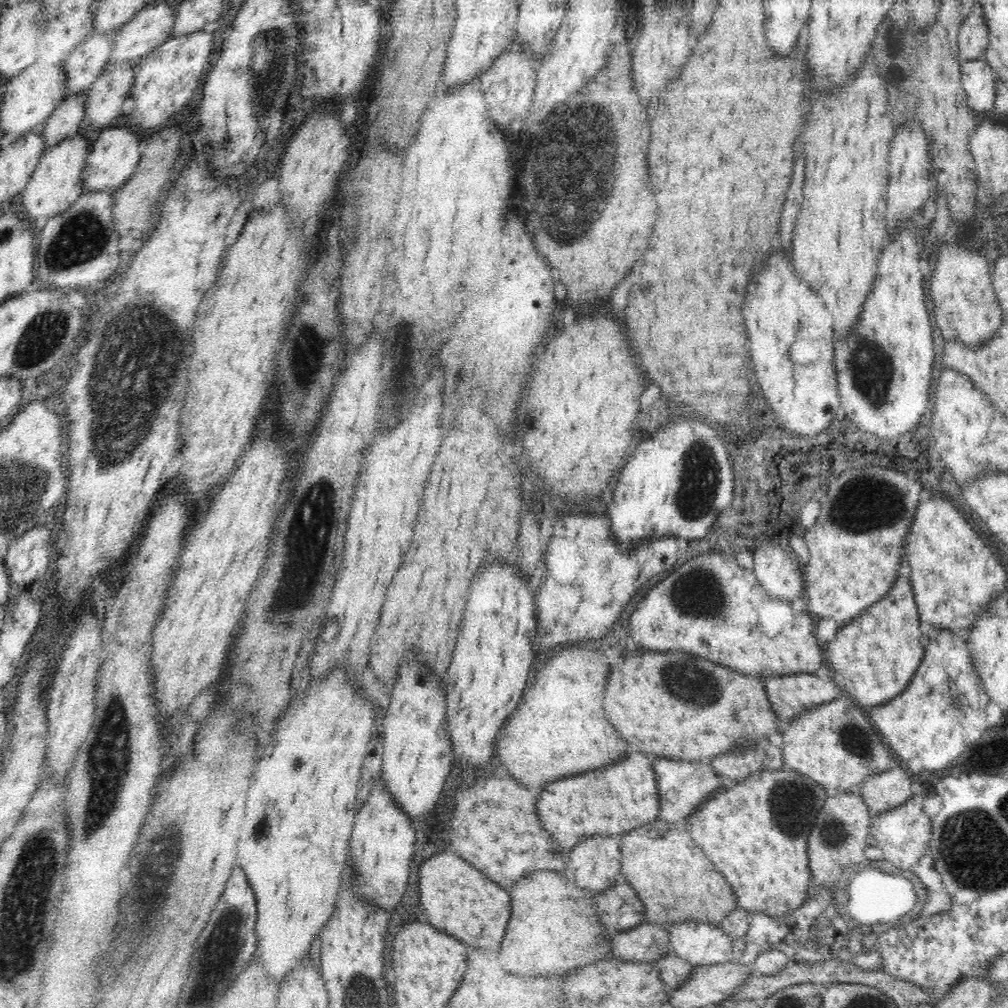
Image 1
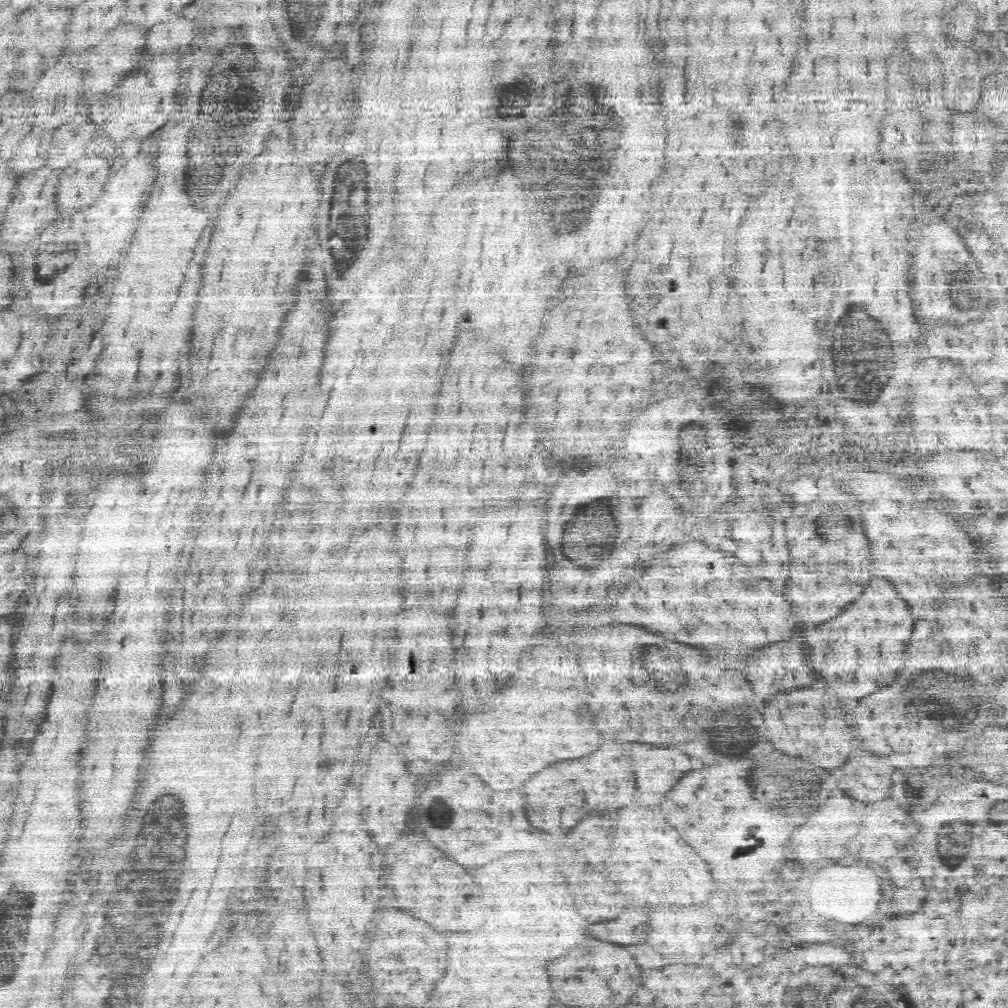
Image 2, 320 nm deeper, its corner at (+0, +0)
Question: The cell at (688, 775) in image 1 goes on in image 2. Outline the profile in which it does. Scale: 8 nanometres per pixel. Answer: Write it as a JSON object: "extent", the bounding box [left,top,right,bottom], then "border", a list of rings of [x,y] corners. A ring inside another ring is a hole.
{"extent":[630,742,690,806],"border":[[[632,742],[630,744],[630,762],[632,762],[632,772],[634,772],[634,792],[633,805],[654,806],[661,804],[665,794],[674,784],[674,780],[681,778],[688,770],[690,758],[684,752],[672,750],[672,748],[662,748],[658,744],[640,744]]]}

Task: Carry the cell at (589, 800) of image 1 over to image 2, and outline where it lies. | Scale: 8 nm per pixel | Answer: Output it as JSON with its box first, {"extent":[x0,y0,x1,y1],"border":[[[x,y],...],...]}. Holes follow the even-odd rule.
{"extent":[522,742,634,832],"border":[[[608,742],[588,758],[558,762],[546,770],[540,770],[538,774],[532,774],[532,778],[522,782],[524,806],[530,810],[524,814],[534,814],[528,816],[530,824],[552,832],[566,826],[570,828],[584,812],[602,812],[604,816],[610,816],[612,812],[630,806],[633,803],[634,782],[628,750],[630,744],[626,742]]]}

